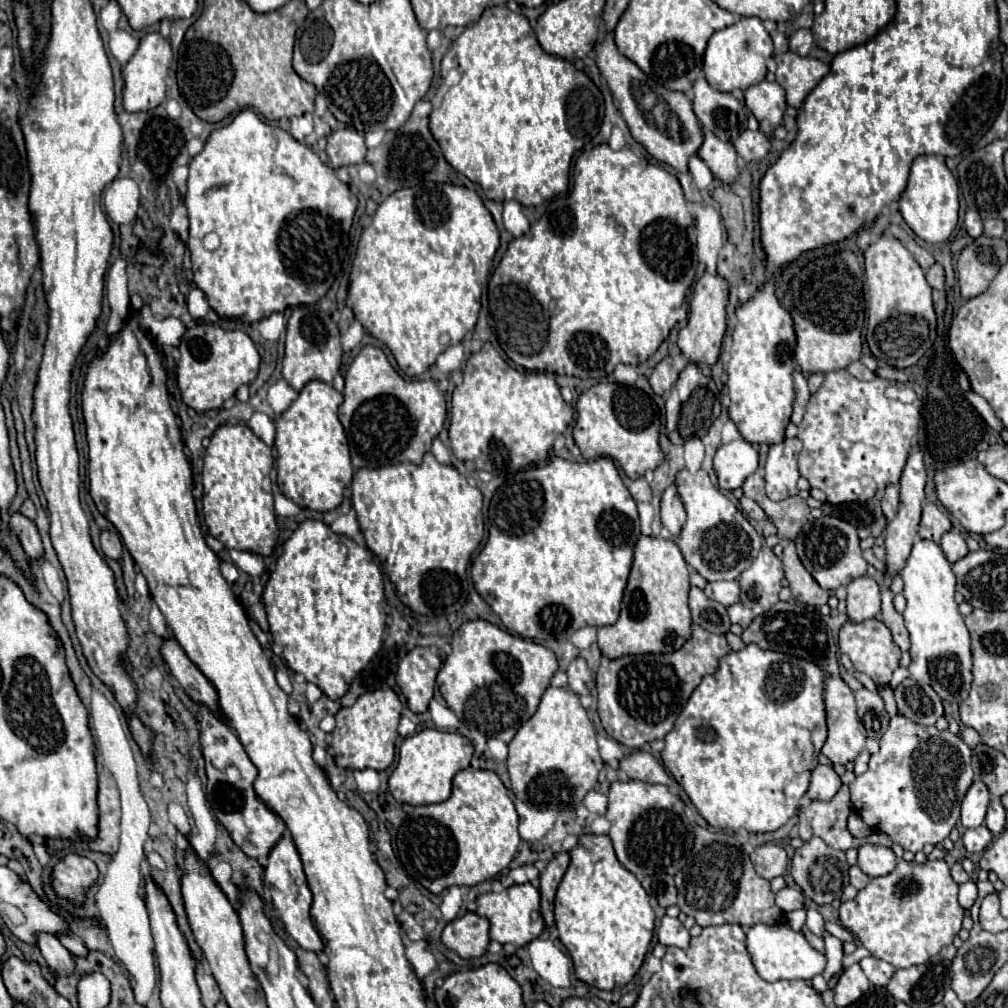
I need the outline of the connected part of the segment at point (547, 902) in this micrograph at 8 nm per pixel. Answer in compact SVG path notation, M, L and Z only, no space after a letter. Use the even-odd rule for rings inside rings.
M560 851L560 853L556 853L556 855L548 861L546 869L544 869L542 875L540 875L542 915L544 915L544 919L546 919L548 925L554 923L554 913L552 913L552 909L554 909L554 895L556 895L556 889L558 889L562 877L564 877L568 865L570 865L570 855L568 855L566 851Z

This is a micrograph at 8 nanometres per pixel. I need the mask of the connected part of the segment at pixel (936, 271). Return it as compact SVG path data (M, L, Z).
M934 263L934 265L926 271L926 279L928 279L928 285L930 285L932 289L942 291L942 289L944 289L944 269L942 269L942 265Z

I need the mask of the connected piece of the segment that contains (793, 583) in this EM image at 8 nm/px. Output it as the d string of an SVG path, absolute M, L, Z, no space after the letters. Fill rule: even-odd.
M788 543L784 547L784 555L782 555L782 565L784 565L784 573L786 579L790 583L792 595L796 601L806 603L806 605L824 605L828 601L828 591L820 589L820 585L816 585L816 581L812 581L812 575L804 569L804 565L800 565L800 559L796 557L796 549L794 543Z

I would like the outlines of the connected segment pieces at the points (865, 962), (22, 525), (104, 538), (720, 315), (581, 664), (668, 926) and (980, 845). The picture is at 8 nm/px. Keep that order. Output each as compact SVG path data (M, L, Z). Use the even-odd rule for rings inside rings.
M864 957L864 959L860 959L860 967L862 967L864 975L868 977L868 981L870 981L872 985L882 985L882 987L890 981L890 977L892 977L894 971L896 971L890 963L880 961L880 959L876 959L876 957Z
M16 511L10 515L10 527L18 535L18 539L20 539L22 547L30 559L42 557L44 549L42 549L40 533L38 533L38 527L34 521L28 521L28 517L24 517L22 513Z
M102 531L100 535L100 541L102 541L102 551L106 557L110 559L116 559L120 561L122 559L122 541L118 537L118 533L112 533L112 531Z
M706 271L694 287L694 297L690 301L690 313L688 313L688 325L678 335L678 347L682 355L686 357L686 361L696 361L696 365L706 365L706 367L716 365L720 347L722 347L722 337L726 331L726 311L724 311L726 303L728 303L726 281Z
M576 657L570 663L566 675L568 675L568 687L576 695L588 695L590 689L594 687L594 675L592 675L592 671L588 669L588 665L586 665L586 661L582 657Z
M664 915L662 917L662 923L660 923L660 929L658 929L658 941L662 945L666 945L666 947L674 945L674 947L680 947L680 949L688 949L690 933L682 925L680 919L674 919L674 917Z
M980 825L976 829L966 829L962 835L962 843L968 853L984 851L990 845L990 841L992 841L992 833L988 831L986 825Z

